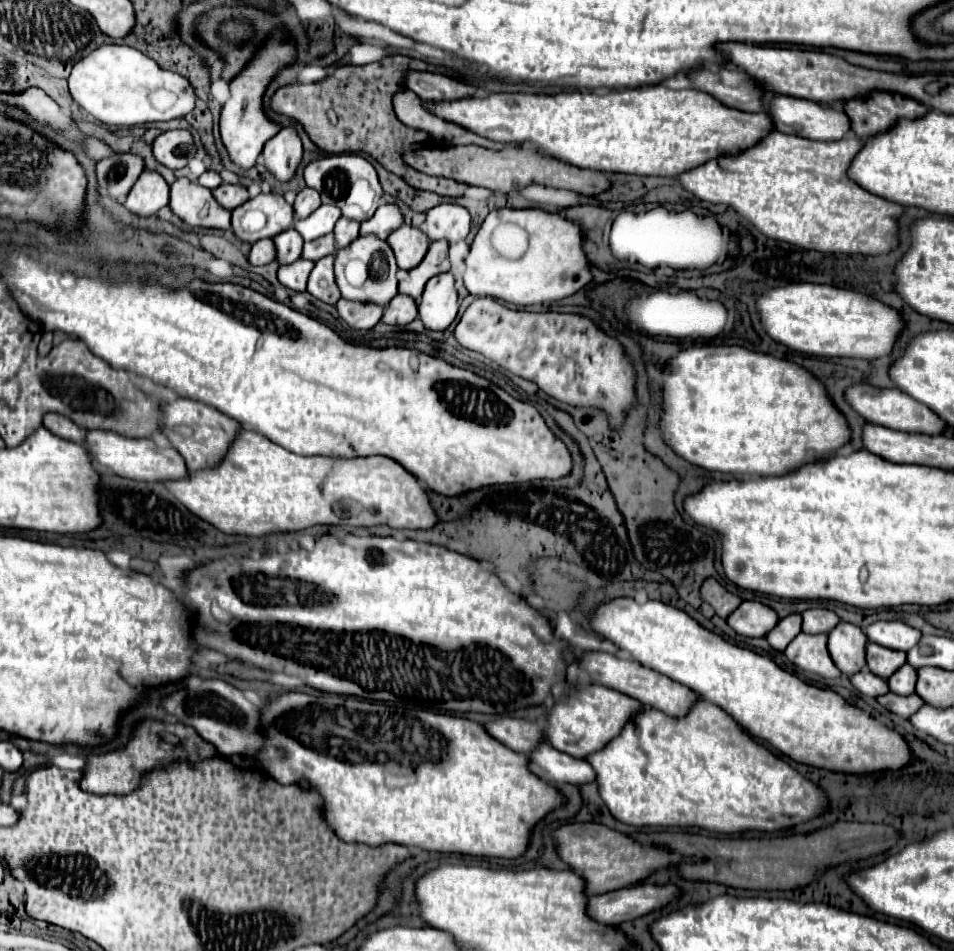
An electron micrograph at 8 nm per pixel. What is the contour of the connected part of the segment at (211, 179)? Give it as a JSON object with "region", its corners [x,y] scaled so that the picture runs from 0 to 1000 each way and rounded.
{"region":[[[216,180],[216,182],[212,182],[212,184],[208,186],[208,192],[210,192],[212,197],[226,199],[226,197],[233,192],[233,188],[231,188],[231,184],[229,184],[226,180]]]}

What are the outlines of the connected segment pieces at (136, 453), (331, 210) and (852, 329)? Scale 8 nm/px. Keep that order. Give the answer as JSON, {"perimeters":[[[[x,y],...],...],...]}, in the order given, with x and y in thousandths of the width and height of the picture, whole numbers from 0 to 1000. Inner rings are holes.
{"perimeters":[[[[92,453],[90,455],[90,468],[96,478],[96,483],[109,491],[115,491],[122,499],[140,504],[140,506],[153,506],[153,508],[170,508],[178,504],[195,504],[197,491],[191,478],[184,472],[168,472],[159,462],[134,462],[117,453]]],[[[335,216],[327,226],[312,230],[308,234],[308,239],[314,243],[314,247],[319,249],[319,253],[327,253],[333,251],[338,247],[344,247],[352,232],[356,230],[356,220],[350,216]]],[[[853,298],[807,304],[795,314],[795,327],[799,342],[811,359],[857,375],[895,375],[908,380],[931,375],[948,344],[948,335],[937,323],[912,310]]]]}

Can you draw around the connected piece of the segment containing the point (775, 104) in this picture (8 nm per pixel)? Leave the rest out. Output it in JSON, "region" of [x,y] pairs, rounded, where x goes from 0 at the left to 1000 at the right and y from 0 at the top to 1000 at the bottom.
{"region":[[[811,100],[805,104],[805,119],[811,125],[811,134],[818,140],[830,140],[855,148],[878,148],[891,138],[891,125],[878,110],[860,110],[847,104],[834,104],[824,100]]]}

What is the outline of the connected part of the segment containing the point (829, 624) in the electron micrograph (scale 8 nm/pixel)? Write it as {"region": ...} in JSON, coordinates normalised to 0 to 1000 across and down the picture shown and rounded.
{"region":[[[847,640],[841,645],[841,649],[843,649],[841,655],[843,666],[868,666],[881,653],[881,649],[868,640]]]}

